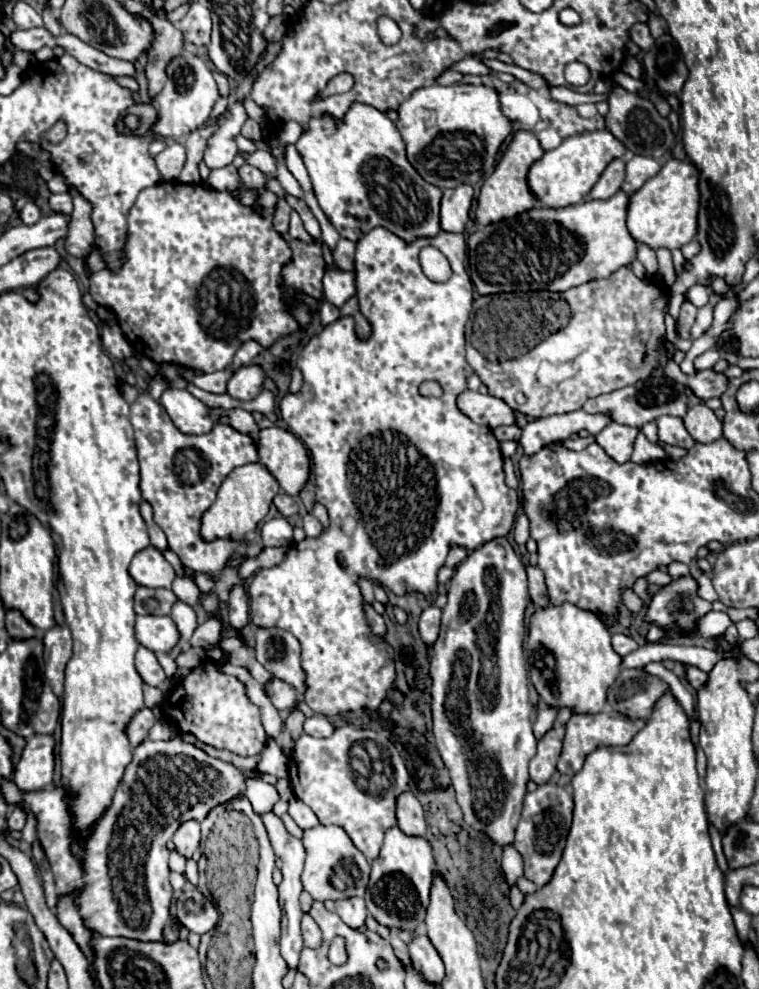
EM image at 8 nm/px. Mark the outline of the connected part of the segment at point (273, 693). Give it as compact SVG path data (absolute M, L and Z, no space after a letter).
M272 677L264 685L264 693L268 695L268 699L272 701L272 705L276 709L292 709L292 705L296 705L296 699L298 699L296 689L292 689L292 685L288 685L286 681L280 681L276 677Z

